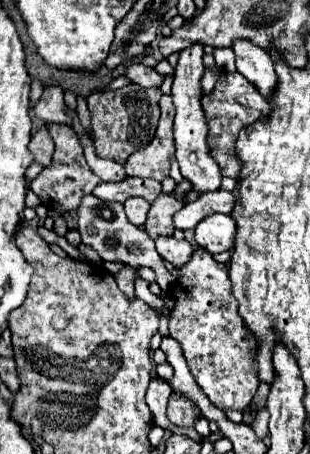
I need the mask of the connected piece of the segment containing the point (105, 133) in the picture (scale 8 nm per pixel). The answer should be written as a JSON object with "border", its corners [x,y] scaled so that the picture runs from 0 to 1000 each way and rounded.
{"border":[[[410,187],[371,200],[300,205],[281,218],[281,236],[294,244],[294,284],[306,293],[306,328],[332,350],[365,350],[403,363],[410,346],[494,311],[506,267],[513,267],[513,196],[455,196],[448,187]]]}

